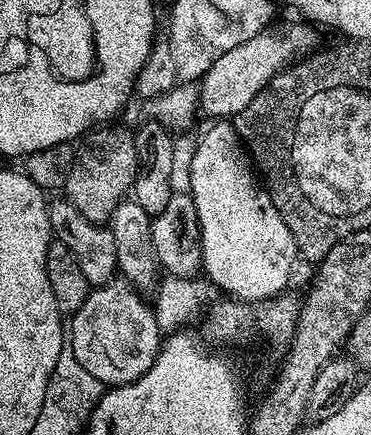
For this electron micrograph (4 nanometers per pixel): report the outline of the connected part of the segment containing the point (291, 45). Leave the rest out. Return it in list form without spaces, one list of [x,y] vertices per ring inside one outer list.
[[[300,23],[293,24],[290,28],[281,28],[278,32],[273,32],[274,30],[260,32],[255,34],[255,38],[247,38],[247,42],[227,50],[227,54],[217,59],[215,66],[211,66],[211,70],[207,70],[207,74],[199,82],[200,111],[213,116],[211,118],[238,116],[251,103],[251,98],[255,98],[259,90],[268,86],[271,78],[275,78],[275,74],[282,72],[298,58],[304,58],[314,51],[318,47],[318,29],[308,23]]]

